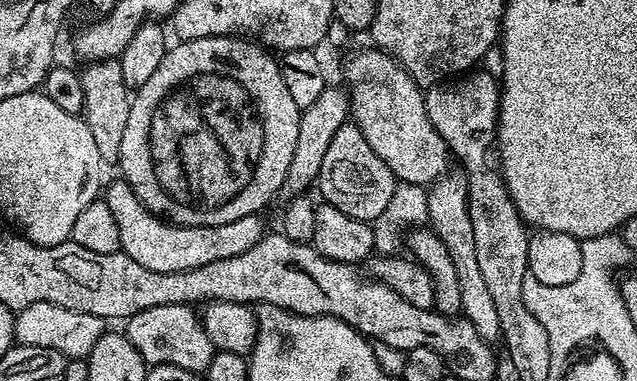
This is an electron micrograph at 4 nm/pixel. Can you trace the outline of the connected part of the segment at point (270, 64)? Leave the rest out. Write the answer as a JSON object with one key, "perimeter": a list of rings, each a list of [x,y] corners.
{"perimeter":[[[238,36],[229,38],[198,38],[197,40],[189,40],[188,42],[180,41],[178,44],[172,45],[167,51],[167,55],[161,60],[161,64],[157,67],[157,72],[153,72],[153,76],[149,76],[149,80],[145,80],[145,84],[141,89],[134,91],[131,107],[129,108],[129,120],[125,123],[125,136],[121,139],[121,152],[117,169],[120,170],[122,181],[128,182],[133,188],[133,192],[137,196],[137,200],[141,200],[141,204],[145,204],[147,210],[151,210],[154,214],[158,214],[160,218],[174,222],[176,226],[216,226],[217,224],[229,224],[233,220],[241,220],[241,216],[249,216],[250,214],[259,214],[262,206],[270,200],[276,193],[282,191],[283,181],[285,180],[285,172],[289,172],[289,160],[293,160],[293,148],[297,148],[297,128],[299,127],[299,115],[301,107],[293,104],[293,96],[289,96],[289,91],[285,89],[285,80],[281,80],[281,68],[278,61],[264,47],[256,44],[254,41]]]}

